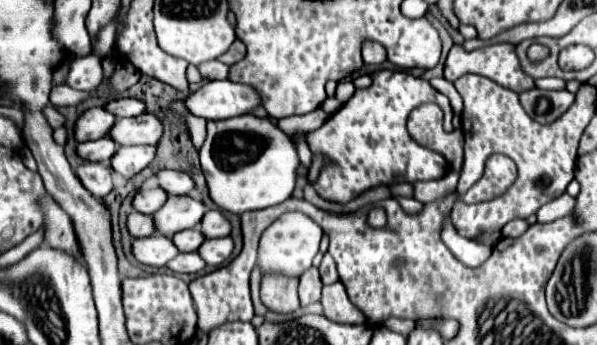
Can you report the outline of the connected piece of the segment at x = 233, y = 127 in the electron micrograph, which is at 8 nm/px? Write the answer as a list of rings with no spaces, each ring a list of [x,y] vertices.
[[[241,115],[225,121],[207,121],[207,137],[199,151],[211,199],[231,213],[245,213],[283,203],[297,181],[299,155],[295,139],[285,135],[269,117]]]

